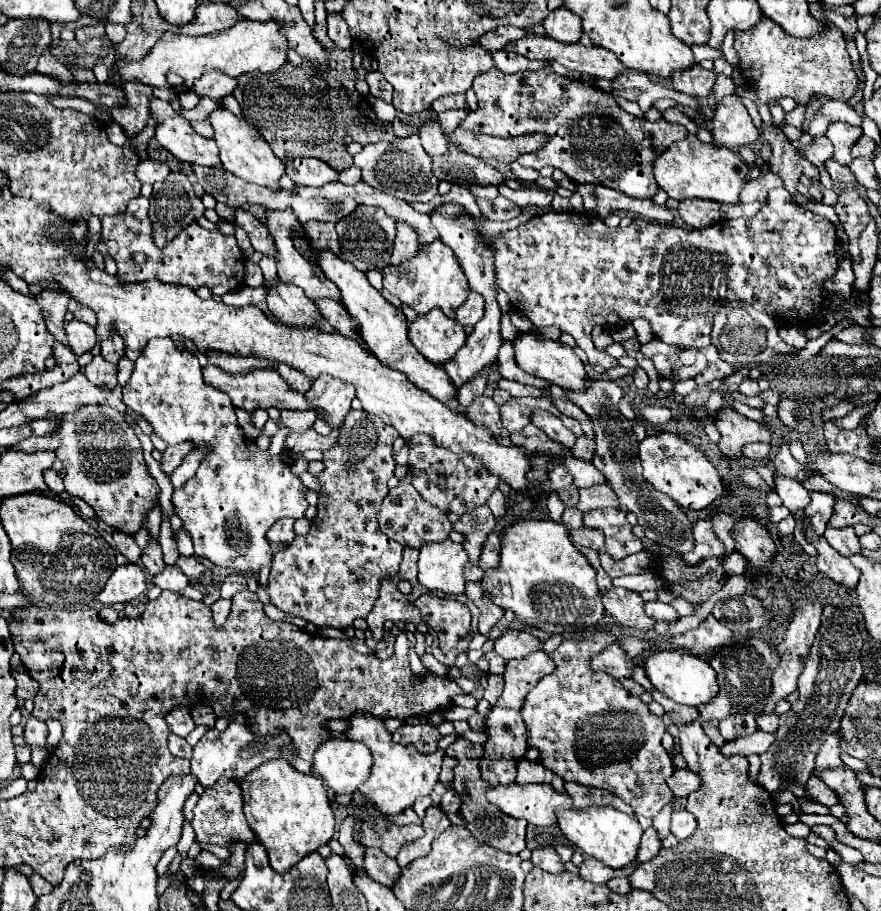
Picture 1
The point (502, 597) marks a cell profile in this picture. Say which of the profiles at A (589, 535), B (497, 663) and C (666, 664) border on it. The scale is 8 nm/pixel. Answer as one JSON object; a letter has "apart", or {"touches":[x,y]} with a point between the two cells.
{"A":{"touches":[570,538]},"B":"apart","C":"apart"}

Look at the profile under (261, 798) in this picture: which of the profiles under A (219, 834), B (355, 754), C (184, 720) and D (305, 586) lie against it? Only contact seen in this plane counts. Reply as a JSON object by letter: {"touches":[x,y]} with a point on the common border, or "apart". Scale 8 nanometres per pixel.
{"A":{"touches":[243,810]},"B":{"touches":[320,778]},"C":"apart","D":"apart"}

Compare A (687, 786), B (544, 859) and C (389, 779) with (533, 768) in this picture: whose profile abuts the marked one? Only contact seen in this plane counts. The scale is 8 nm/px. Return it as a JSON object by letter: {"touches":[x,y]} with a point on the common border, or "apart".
{"A":"apart","B":"apart","C":"apart"}

